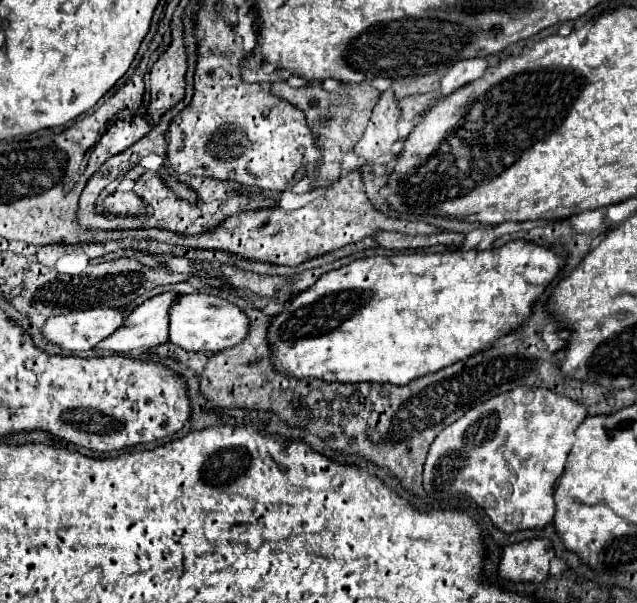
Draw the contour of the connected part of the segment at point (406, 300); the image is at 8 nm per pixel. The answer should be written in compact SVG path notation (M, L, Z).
M512 240L506 242L500 248L492 250L446 250L446 252L412 252L412 254L394 254L394 256L370 256L362 260L354 260L348 266L342 266L338 270L328 272L326 276L320 276L314 286L310 286L306 292L300 292L294 296L288 306L274 316L270 328L268 328L268 344L272 348L272 358L276 362L276 368L286 374L294 374L296 378L322 378L326 382L392 382L392 384L406 384L414 378L432 374L436 370L442 370L454 362L460 362L490 344L494 344L498 338L518 330L522 324L526 324L532 316L534 302L544 294L546 286L556 278L560 268L566 264L564 254L556 254L550 248L526 242L526 240Z

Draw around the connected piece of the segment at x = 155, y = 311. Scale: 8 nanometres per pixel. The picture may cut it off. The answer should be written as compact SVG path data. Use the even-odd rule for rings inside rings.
M164 292L136 306L126 318L126 324L118 328L118 332L114 332L110 340L102 340L98 348L110 350L116 354L128 354L132 350L154 348L154 346L166 344L170 308L178 300L178 296L180 294L176 292Z

